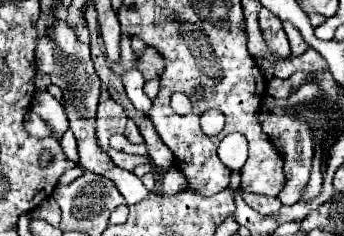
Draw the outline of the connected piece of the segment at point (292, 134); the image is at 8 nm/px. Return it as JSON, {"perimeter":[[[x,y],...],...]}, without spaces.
{"perimeter":[[[266,114],[264,122],[262,122],[262,130],[272,136],[272,138],[280,138],[282,142],[282,156],[284,156],[284,174],[286,174],[286,186],[284,190],[278,194],[282,204],[294,204],[296,200],[300,200],[302,188],[308,182],[310,176],[310,168],[312,168],[312,154],[314,154],[314,130],[310,126],[308,120],[304,120],[302,116],[294,116],[294,114]]]}

